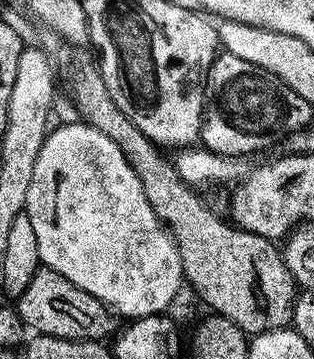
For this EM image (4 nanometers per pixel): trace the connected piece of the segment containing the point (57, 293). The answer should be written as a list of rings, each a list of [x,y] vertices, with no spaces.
[[[46,267],[36,271],[33,281],[17,298],[17,312],[28,330],[35,329],[33,331],[36,334],[60,337],[69,341],[102,342],[106,333],[114,334],[117,329],[116,318],[107,306],[101,304],[93,295],[69,283],[69,279],[57,275],[57,271]]]

